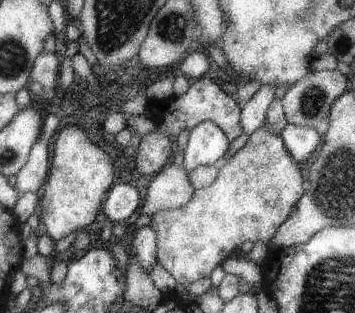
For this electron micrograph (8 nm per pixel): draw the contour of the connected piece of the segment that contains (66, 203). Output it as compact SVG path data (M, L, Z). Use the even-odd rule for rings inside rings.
M66 125L59 132L56 130L52 161L49 162L45 182L39 191L36 212L46 227L45 234L48 238L57 241L73 230L90 224L96 218L102 198L111 187L112 180L114 170L110 158L99 146L90 142L84 131L76 125Z

